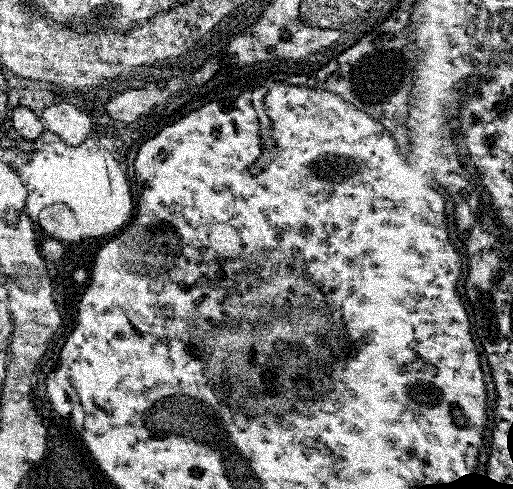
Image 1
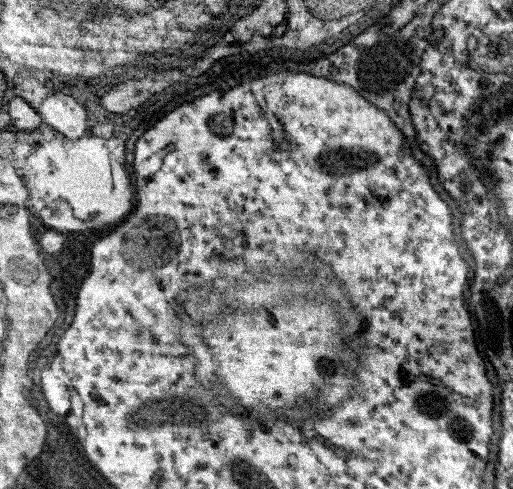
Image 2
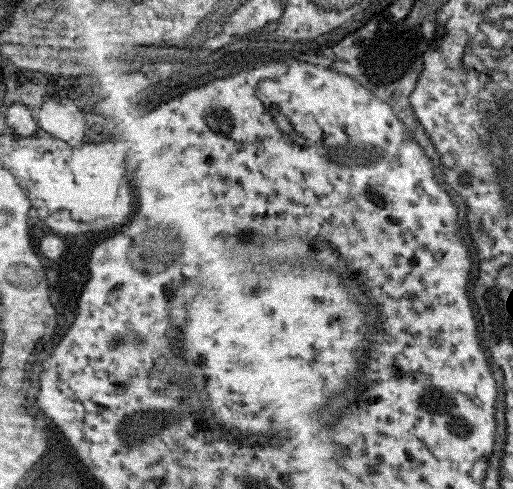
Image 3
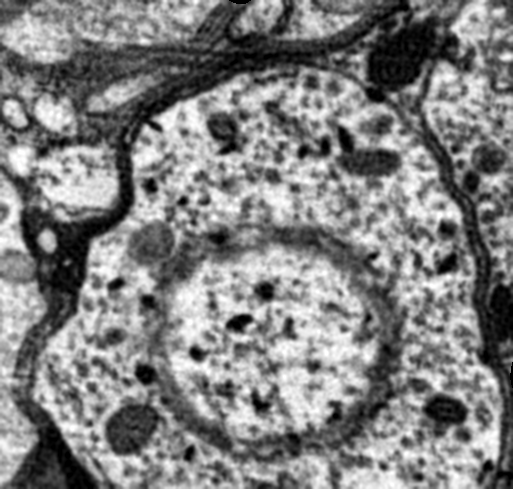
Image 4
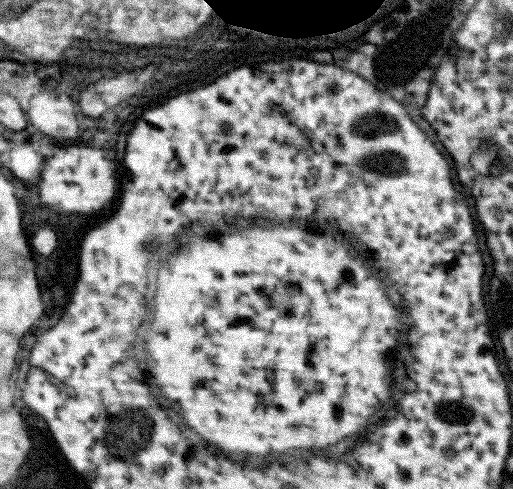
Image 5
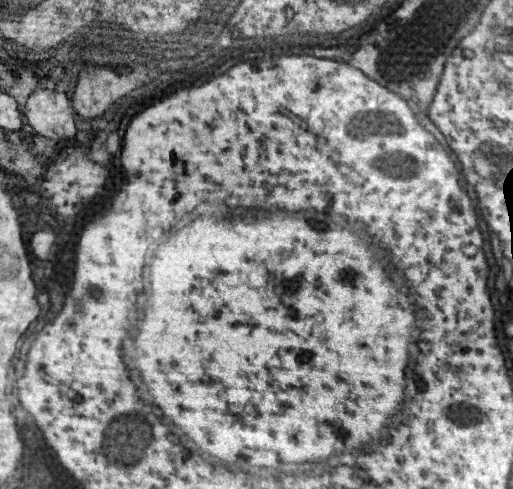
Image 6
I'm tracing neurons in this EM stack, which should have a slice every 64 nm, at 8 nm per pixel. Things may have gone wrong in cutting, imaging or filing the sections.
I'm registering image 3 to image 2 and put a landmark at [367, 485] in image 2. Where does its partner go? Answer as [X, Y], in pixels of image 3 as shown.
[364, 479]

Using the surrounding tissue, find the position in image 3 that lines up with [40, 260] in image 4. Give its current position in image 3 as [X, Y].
[42, 266]

